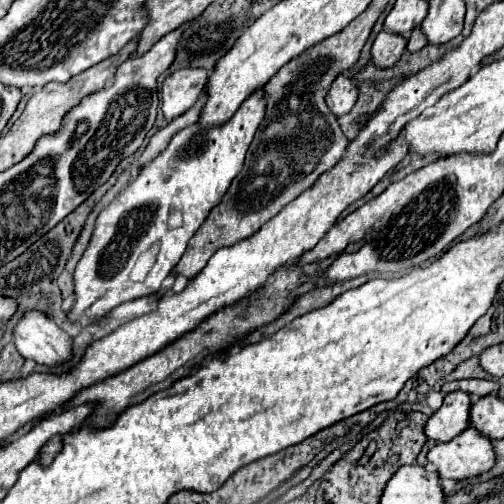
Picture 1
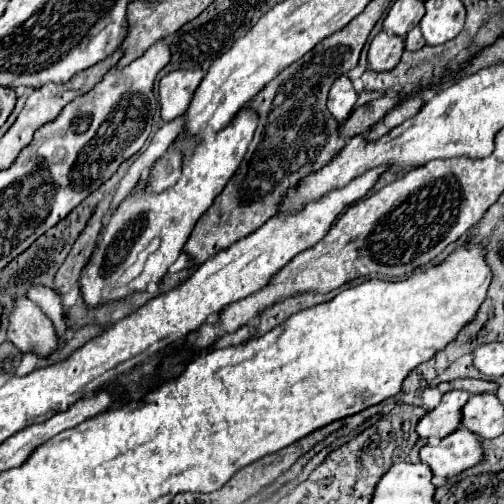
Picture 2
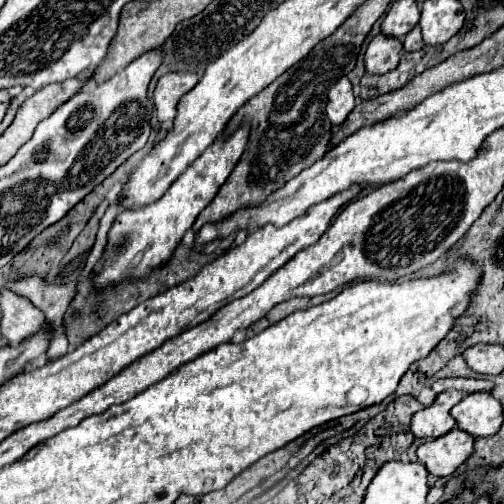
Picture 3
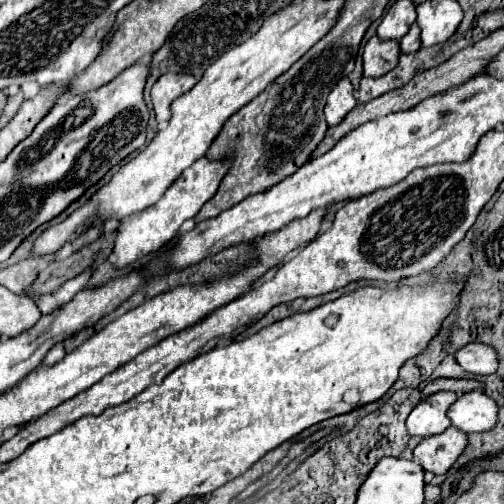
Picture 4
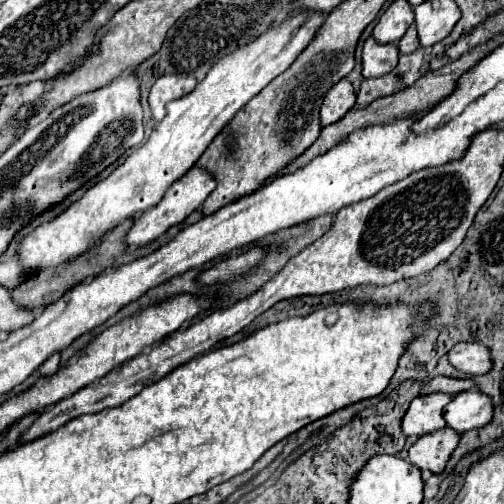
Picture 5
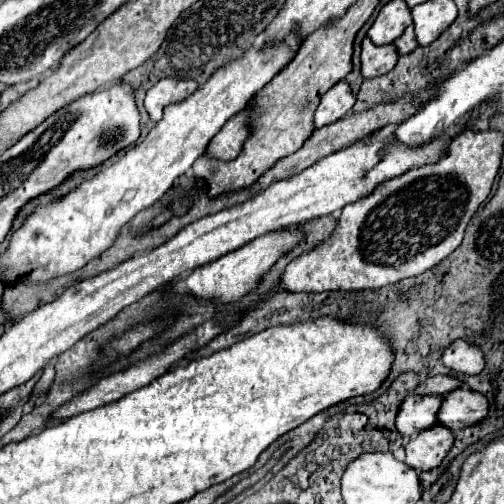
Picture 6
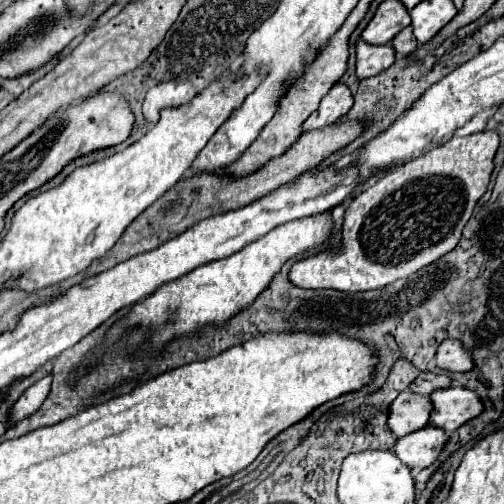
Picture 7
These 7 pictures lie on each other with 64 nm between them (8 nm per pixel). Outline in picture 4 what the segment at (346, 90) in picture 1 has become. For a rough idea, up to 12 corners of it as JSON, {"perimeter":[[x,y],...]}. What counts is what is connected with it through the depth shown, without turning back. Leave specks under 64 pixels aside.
{"perimeter":[[342,78],[328,96],[324,116],[336,126],[356,106],[352,84]]}

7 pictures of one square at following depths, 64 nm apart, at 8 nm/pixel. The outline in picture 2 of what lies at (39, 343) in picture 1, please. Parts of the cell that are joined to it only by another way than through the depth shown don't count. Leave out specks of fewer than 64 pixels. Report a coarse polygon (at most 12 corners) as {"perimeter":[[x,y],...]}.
{"perimeter":[[16,298],[8,340],[22,354],[58,350],[54,324]]}

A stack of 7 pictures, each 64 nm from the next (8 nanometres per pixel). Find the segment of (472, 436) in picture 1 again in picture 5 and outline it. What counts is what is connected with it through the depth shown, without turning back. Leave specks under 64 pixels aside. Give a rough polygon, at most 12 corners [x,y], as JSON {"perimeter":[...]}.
{"perimeter":[[446,426],[418,438],[408,460],[444,472],[460,434]]}

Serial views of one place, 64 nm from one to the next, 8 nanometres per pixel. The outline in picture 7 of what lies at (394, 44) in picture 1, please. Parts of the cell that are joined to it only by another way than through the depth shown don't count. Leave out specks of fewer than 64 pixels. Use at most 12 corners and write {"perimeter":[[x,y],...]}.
{"perimeter":[[356,46],[356,76],[370,78],[394,64],[394,48]]}

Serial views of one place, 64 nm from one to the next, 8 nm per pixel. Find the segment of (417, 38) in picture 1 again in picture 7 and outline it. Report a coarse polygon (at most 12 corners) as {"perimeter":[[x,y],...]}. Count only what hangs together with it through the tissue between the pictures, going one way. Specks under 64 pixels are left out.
{"perimeter":[[410,26],[392,40],[400,56],[408,56],[418,48]]}

